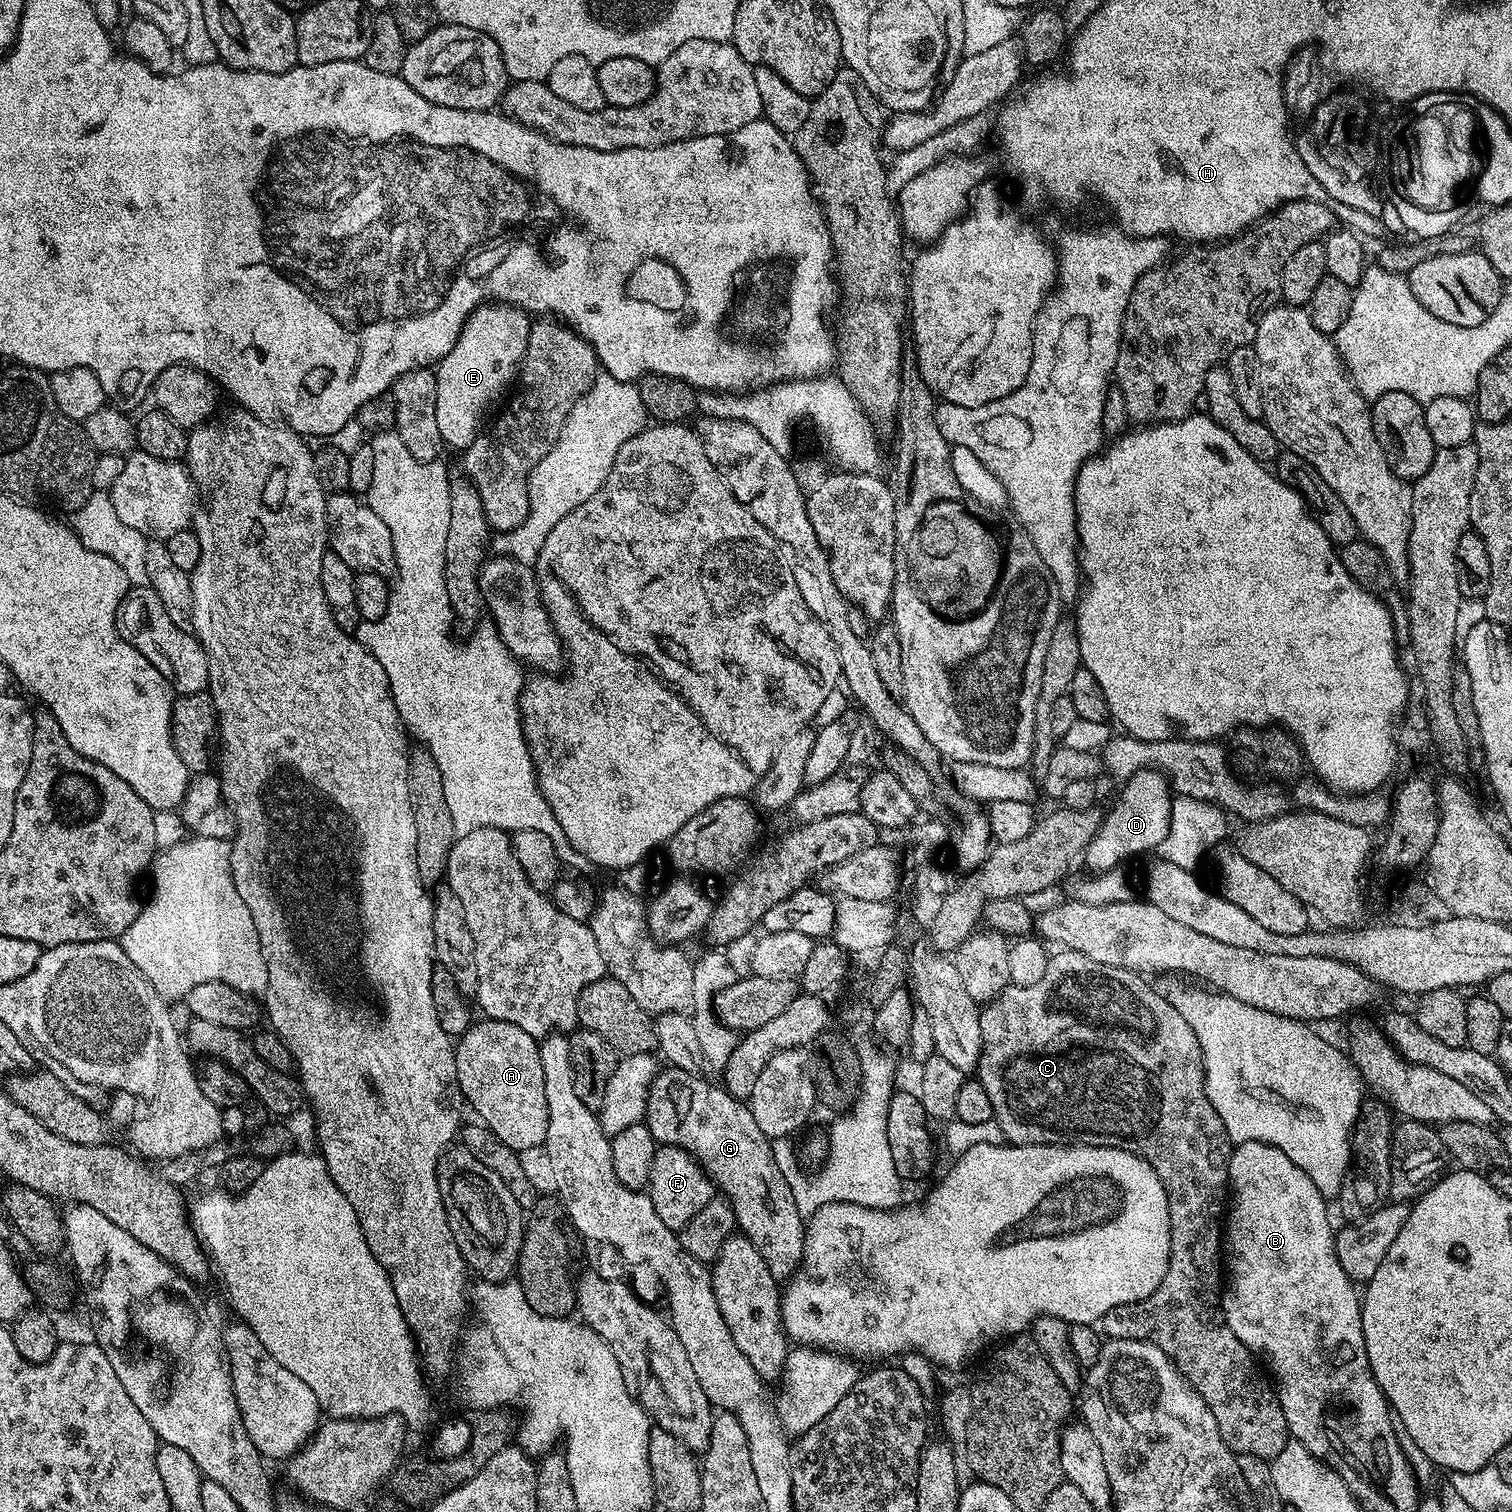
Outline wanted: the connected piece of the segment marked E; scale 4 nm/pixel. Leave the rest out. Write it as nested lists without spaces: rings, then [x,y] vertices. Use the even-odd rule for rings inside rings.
[[[499,302],[485,303],[469,314],[450,354],[434,368],[438,382],[438,431],[449,449],[469,448],[479,438],[489,419],[488,411],[517,379],[532,325],[523,308]]]

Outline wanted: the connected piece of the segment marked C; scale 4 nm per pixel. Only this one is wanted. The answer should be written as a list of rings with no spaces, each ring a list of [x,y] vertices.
[[[1067,950],[1057,951],[1057,956],[1053,955],[1048,962],[1048,968],[1041,977],[1034,980],[1032,985],[1009,986],[988,1001],[987,1004],[983,1005],[979,1009],[980,1011],[980,1022],[981,1022],[981,1056],[978,1067],[978,1078],[982,1082],[982,1086],[986,1086],[986,1095],[990,1097],[990,1106],[994,1106],[994,1114],[992,1115],[994,1123],[999,1126],[1001,1137],[1007,1143],[1013,1146],[1019,1146],[1022,1144],[1071,1144],[1073,1142],[1078,1144],[1089,1144],[1090,1146],[1106,1146],[1107,1148],[1121,1148],[1126,1150],[1130,1154],[1135,1156],[1141,1156],[1146,1162],[1150,1162],[1150,1166],[1154,1166],[1154,1170],[1158,1174],[1158,1178],[1162,1178],[1162,1186],[1166,1190],[1166,1198],[1168,1199],[1168,1205],[1170,1206],[1170,1262],[1168,1263],[1168,1269],[1166,1274],[1162,1278],[1162,1282],[1158,1286],[1158,1290],[1154,1294],[1150,1294],[1150,1298],[1145,1300],[1139,1300],[1137,1304],[1123,1304],[1118,1306],[1114,1310],[1110,1310],[1104,1315],[1102,1321],[1102,1332],[1105,1337],[1113,1340],[1151,1340],[1154,1346],[1158,1346],[1164,1353],[1166,1353],[1173,1362],[1176,1363],[1176,1367],[1180,1369],[1180,1373],[1192,1383],[1192,1388],[1204,1399],[1206,1406],[1210,1406],[1210,1410],[1214,1414],[1214,1418],[1218,1422],[1218,1430],[1222,1434],[1222,1438],[1226,1442],[1226,1446],[1235,1452],[1237,1457],[1242,1455],[1256,1455],[1260,1459],[1271,1461],[1272,1457],[1282,1454],[1282,1450],[1288,1445],[1290,1439],[1290,1433],[1288,1430],[1288,1423],[1286,1418],[1282,1414],[1282,1406],[1280,1405],[1280,1399],[1276,1396],[1273,1385],[1266,1379],[1265,1373],[1259,1372],[1256,1369],[1257,1361],[1254,1359],[1251,1352],[1249,1352],[1246,1346],[1242,1346],[1242,1342],[1238,1342],[1238,1338],[1234,1338],[1234,1334],[1228,1329],[1227,1324],[1222,1322],[1222,1276],[1220,1280],[1220,1268],[1222,1272],[1222,1221],[1226,1216],[1226,1201],[1230,1196],[1230,1185],[1228,1182],[1228,1163],[1232,1157],[1233,1143],[1229,1140],[1224,1127],[1222,1126],[1221,1119],[1218,1118],[1218,1114],[1214,1110],[1212,1103],[1208,1101],[1208,1096],[1204,1092],[1204,1059],[1202,1058],[1202,1050],[1198,1046],[1198,1038],[1184,1018],[1178,1014],[1178,1010],[1174,1010],[1174,1006],[1168,1001],[1167,995],[1155,992],[1150,985],[1147,984],[1143,975],[1131,972],[1125,968],[1115,968],[1114,966],[1106,966],[1102,962],[1094,962],[1094,958],[1086,958],[1086,954],[1078,954],[1077,952],[1070,952]]]

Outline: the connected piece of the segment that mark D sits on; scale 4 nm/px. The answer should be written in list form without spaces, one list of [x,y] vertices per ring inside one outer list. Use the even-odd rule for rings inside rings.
[[[1144,769],[1132,775],[1121,788],[1116,804],[1105,813],[1099,830],[1084,852],[1084,864],[1089,871],[1112,870],[1136,854],[1153,851],[1169,833],[1173,797],[1167,776],[1159,769]]]

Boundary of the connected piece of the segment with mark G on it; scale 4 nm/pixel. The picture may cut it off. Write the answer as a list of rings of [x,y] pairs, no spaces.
[[[681,1068],[665,1069],[657,1071],[648,1090],[646,1123],[650,1134],[657,1145],[678,1146],[703,1166],[713,1185],[732,1204],[739,1231],[754,1242],[754,1250],[762,1254],[770,1274],[777,1282],[791,1280],[804,1256],[806,1220],[798,1210],[798,1202],[794,1202],[790,1182],[774,1162],[772,1140],[762,1134],[747,1103],[736,1100],[724,1087],[715,1088]]]

